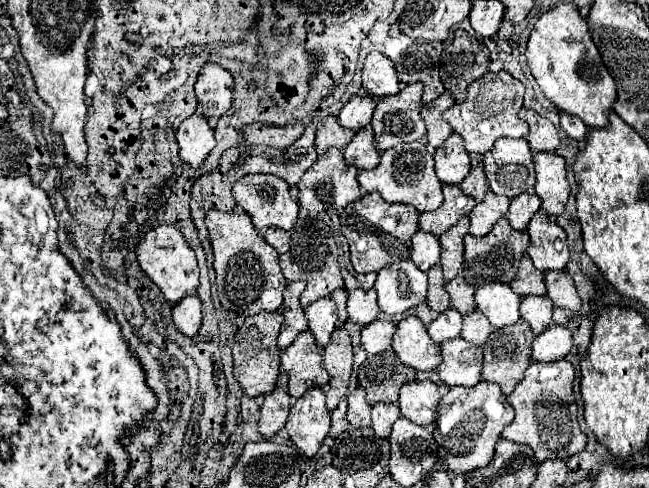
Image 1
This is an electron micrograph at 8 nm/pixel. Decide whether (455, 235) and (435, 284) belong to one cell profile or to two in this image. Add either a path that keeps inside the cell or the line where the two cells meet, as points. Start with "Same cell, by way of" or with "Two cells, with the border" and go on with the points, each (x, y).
Two cells, with the border (440, 263), (442, 265), (445, 282)

